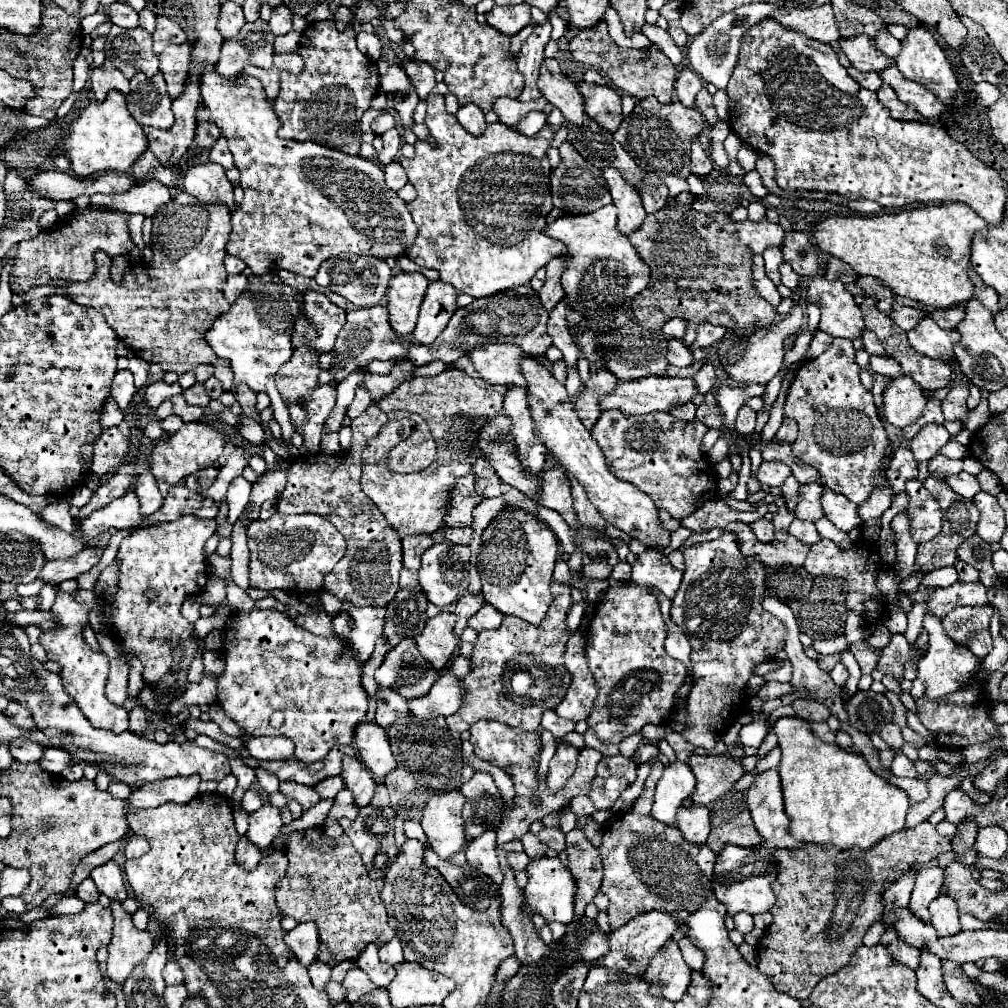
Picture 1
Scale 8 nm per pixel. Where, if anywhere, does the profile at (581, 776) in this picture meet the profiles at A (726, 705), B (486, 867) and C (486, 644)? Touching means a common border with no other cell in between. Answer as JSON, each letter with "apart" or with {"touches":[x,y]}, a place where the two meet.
{"A":"apart","B":{"touches":[495,838]},"C":{"touches":[503,724]}}

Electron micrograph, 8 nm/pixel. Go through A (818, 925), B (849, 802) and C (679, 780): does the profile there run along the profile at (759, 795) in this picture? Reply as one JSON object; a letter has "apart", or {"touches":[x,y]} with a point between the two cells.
{"A":{"touches":[787,847]},"B":{"touches":[784,809]},"C":"apart"}

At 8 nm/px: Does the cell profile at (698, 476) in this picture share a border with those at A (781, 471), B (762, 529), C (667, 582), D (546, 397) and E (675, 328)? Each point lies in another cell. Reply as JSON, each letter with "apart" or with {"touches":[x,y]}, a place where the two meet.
{"A":"apart","B":"apart","C":"apart","D":{"touches":[616,476]},"E":"apart"}

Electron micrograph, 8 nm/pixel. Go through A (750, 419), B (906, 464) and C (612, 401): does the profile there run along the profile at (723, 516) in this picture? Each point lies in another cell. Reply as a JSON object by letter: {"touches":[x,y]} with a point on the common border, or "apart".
{"A":"apart","B":"apart","C":"apart"}

